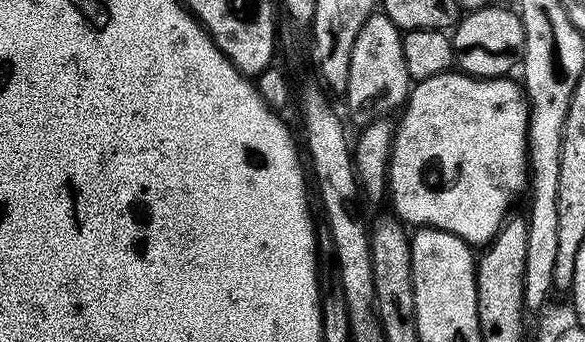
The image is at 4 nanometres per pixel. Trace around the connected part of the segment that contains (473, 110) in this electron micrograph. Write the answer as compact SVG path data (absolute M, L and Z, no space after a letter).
M448 71L438 73L429 79L418 82L410 90L405 102L405 108L402 110L402 112L404 111L403 118L397 121L395 144L391 146L391 159L389 162L389 193L392 193L395 197L404 197L405 200L411 201L404 207L403 213L401 212L404 222L410 223L412 221L412 226L415 227L444 229L453 235L457 235L472 247L483 247L494 241L495 234L505 224L505 218L508 216L507 208L511 205L511 197L517 196L522 189L524 192L529 185L529 162L527 160L527 118L529 116L529 106L524 90L516 82L515 85L507 77L480 79L469 77L462 71Z

